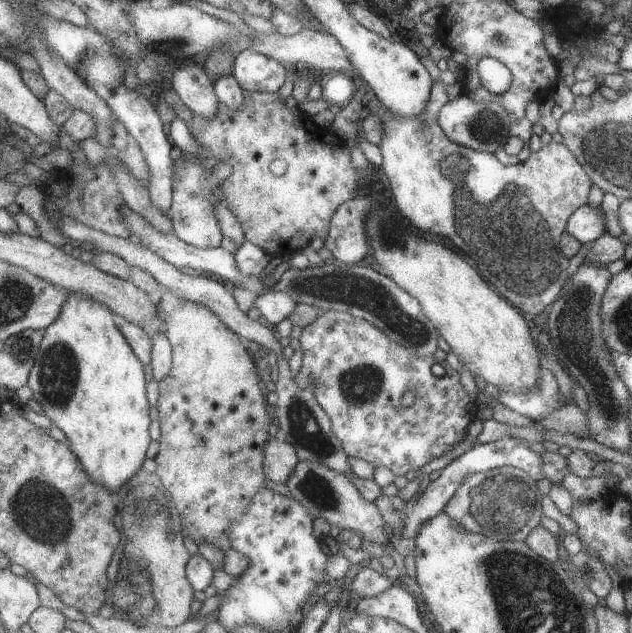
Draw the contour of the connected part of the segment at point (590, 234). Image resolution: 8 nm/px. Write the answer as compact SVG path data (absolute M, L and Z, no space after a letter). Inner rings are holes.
M588 202L577 207L568 218L565 231L572 234L581 244L594 241L606 232L603 209Z

